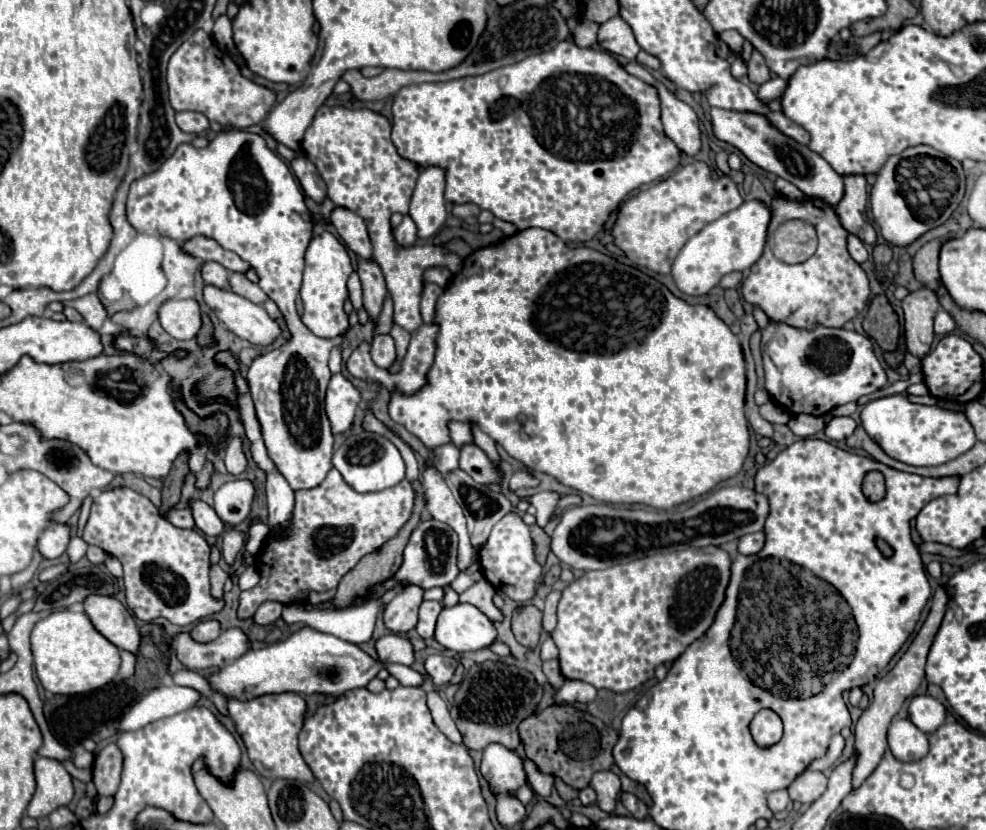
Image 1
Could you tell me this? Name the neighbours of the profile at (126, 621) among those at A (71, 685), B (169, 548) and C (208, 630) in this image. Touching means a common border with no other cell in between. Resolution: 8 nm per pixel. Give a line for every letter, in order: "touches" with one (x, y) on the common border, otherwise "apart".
A: touches (100, 632)
B: touches (130, 611)
C: apart

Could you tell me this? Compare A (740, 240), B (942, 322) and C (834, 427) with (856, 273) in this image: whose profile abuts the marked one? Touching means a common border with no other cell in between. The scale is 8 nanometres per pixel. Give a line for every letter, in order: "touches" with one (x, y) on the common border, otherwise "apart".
A: touches (765, 241)
B: apart
C: apart

